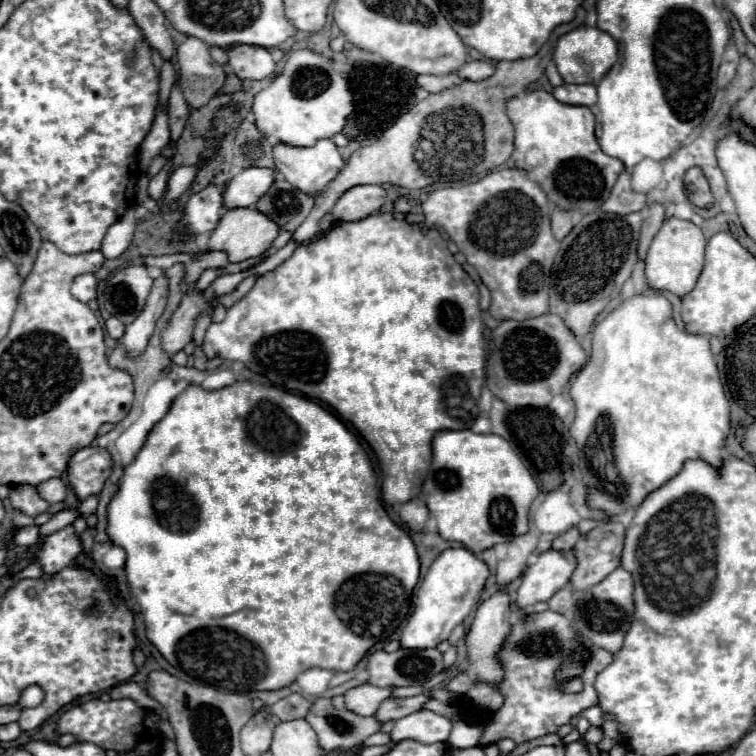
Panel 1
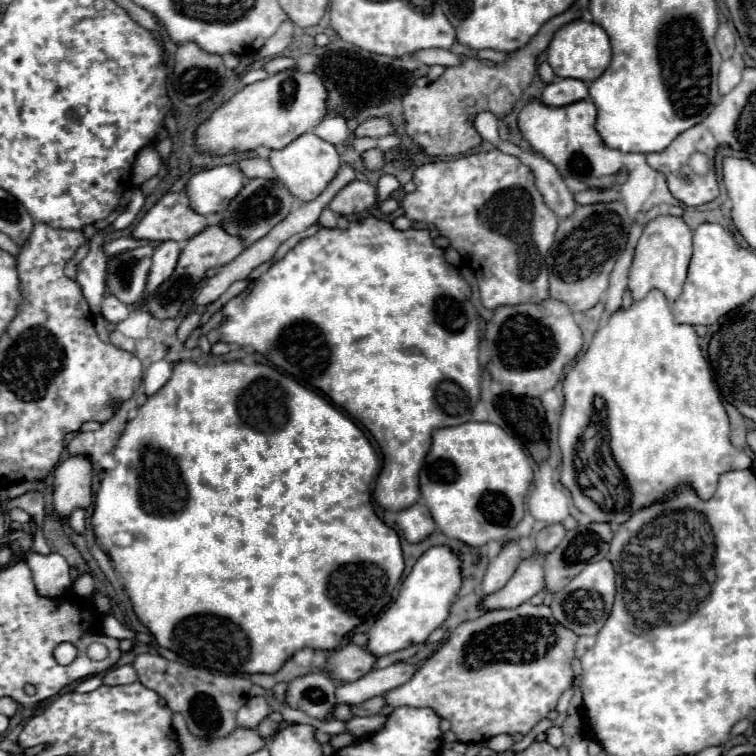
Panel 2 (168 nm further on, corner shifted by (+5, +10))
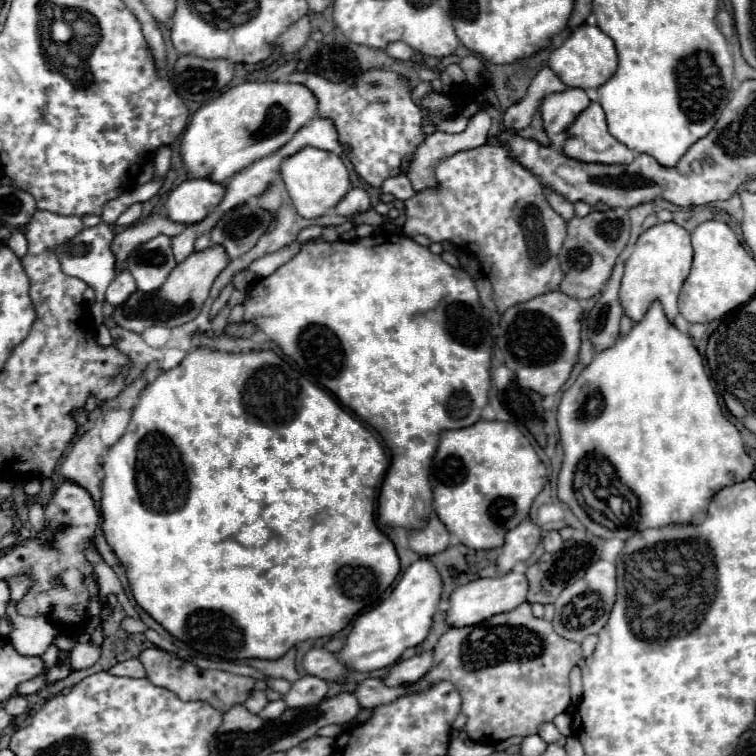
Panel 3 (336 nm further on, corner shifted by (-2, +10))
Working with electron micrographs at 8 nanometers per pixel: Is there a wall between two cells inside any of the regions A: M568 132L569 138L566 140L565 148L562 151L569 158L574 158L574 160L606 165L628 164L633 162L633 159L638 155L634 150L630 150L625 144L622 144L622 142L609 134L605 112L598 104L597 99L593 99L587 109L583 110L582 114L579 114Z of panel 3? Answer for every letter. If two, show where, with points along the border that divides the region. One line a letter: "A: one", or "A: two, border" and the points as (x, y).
A: one

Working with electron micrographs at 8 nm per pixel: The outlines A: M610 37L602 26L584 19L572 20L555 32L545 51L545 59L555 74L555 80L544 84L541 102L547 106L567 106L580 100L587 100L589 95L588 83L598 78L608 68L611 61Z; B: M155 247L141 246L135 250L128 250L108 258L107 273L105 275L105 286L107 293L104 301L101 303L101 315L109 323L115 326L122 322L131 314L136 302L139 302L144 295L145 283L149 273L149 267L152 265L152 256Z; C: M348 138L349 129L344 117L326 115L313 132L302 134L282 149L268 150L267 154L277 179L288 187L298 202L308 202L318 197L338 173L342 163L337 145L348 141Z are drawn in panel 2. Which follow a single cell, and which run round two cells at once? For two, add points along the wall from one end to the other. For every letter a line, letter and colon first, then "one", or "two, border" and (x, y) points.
A: two, border (555, 77), (575, 77), (587, 83)
B: two, border (106, 295), (110, 294), (117, 297), (132, 308)
C: two, border (312, 132), (324, 139), (336, 145)

